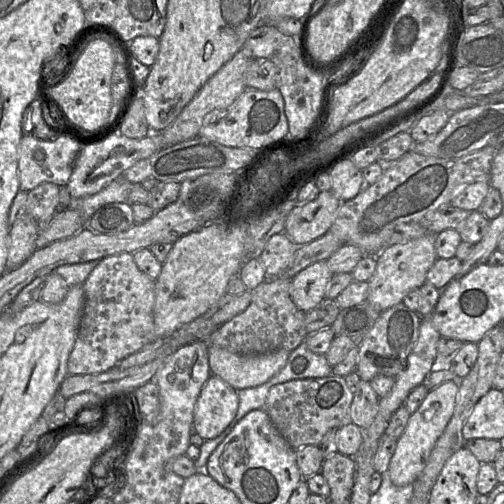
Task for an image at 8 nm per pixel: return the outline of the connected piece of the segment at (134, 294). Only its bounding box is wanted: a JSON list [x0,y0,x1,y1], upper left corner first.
[67,252,161,375]

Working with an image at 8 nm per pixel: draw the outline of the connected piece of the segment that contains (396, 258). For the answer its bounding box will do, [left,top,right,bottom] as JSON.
[367,235,438,311]

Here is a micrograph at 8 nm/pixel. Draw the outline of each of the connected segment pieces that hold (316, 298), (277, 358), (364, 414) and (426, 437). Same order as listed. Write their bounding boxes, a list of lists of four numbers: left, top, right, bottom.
[[290,261,333,311],[209,345,290,391],[350,380,379,428],[388,381,459,485]]

